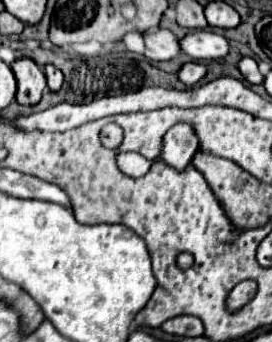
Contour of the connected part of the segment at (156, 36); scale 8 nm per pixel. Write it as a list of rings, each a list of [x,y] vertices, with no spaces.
[[[158,28],[156,32],[146,32],[144,42],[146,42],[144,56],[150,60],[170,60],[180,54],[178,38],[170,30]]]

